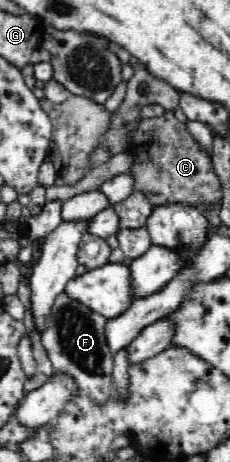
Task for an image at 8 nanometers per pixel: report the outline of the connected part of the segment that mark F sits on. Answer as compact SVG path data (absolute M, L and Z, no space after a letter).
M60 290L45 315L45 328L39 337L53 371L71 377L77 387L96 402L103 402L110 395L113 382L113 353L106 338L108 320L102 313L70 296L66 290Z

